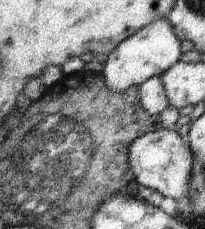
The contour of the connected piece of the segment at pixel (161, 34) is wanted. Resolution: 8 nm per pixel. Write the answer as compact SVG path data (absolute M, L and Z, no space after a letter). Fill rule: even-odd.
M167 18L155 21L126 38L108 54L104 69L100 73L107 88L121 93L129 87L142 85L154 76L162 76L171 65L174 65L182 54L181 41L174 35Z

